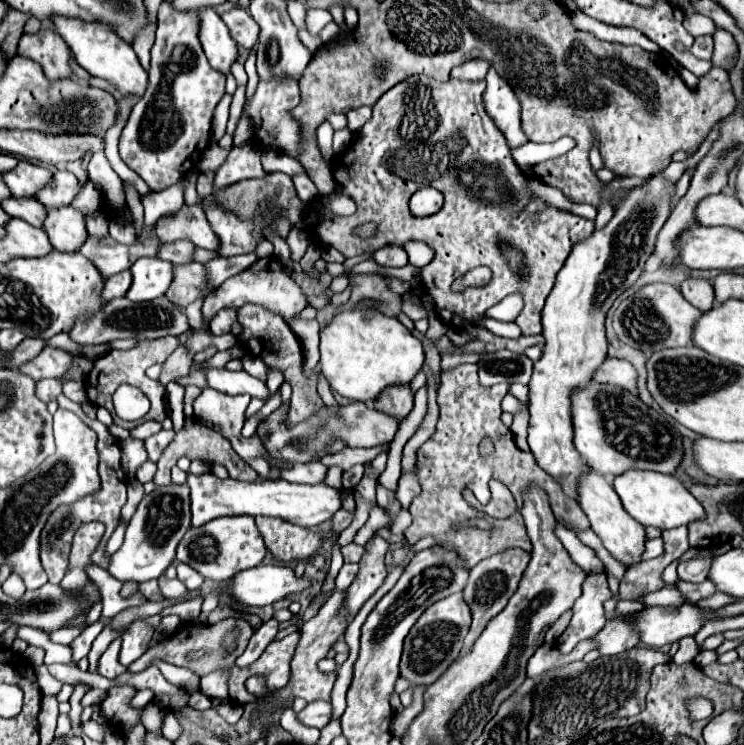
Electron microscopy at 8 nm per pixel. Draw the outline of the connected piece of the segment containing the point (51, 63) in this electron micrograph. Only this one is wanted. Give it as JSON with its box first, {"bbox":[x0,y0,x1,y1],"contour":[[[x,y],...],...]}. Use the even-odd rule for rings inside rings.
{"bbox":[17,28,75,80],"contour":[[[41,28],[35,34],[23,34],[17,54],[41,64],[49,80],[63,80],[75,76],[69,66],[71,50],[65,40],[51,28]]]}

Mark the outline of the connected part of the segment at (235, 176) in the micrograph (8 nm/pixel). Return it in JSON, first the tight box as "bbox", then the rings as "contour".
{"bbox":[213,144,265,188],"contour":[[[245,144],[245,146],[235,146],[223,166],[215,172],[213,178],[213,188],[227,188],[239,180],[245,178],[261,178],[265,176],[265,170],[261,168],[261,148],[255,144]]]}

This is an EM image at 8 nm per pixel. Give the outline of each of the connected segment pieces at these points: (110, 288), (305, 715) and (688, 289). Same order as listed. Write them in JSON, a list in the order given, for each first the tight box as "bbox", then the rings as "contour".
[{"bbox":[101,270,131,302],"contour":[[[129,270],[119,272],[119,274],[111,276],[111,278],[105,282],[105,286],[103,286],[103,290],[101,290],[101,298],[103,298],[105,302],[111,300],[111,298],[121,298],[121,296],[125,296],[125,292],[129,290],[129,286],[131,286],[131,272],[129,272]]]},{"bbox":[297,700,333,728],"contour":[[[317,700],[317,702],[309,702],[305,706],[305,710],[297,716],[305,726],[313,726],[313,728],[323,728],[325,724],[329,724],[333,714],[333,706],[331,702],[325,700]]]},{"bbox":[679,278,715,312],"contour":[[[687,278],[687,280],[683,280],[679,290],[683,292],[687,302],[691,302],[695,308],[699,308],[703,312],[715,304],[713,286],[707,278]]]}]

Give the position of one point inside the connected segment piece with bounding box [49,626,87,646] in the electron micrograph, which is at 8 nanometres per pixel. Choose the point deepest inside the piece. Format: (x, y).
(65, 636)

